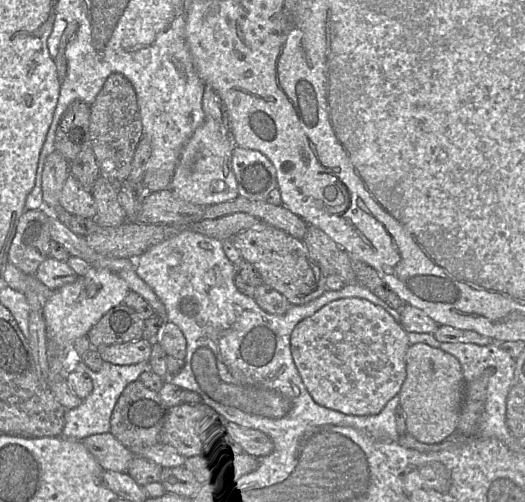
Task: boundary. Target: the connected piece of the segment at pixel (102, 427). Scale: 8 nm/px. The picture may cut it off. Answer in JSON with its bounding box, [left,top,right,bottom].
[62,361,150,440]

